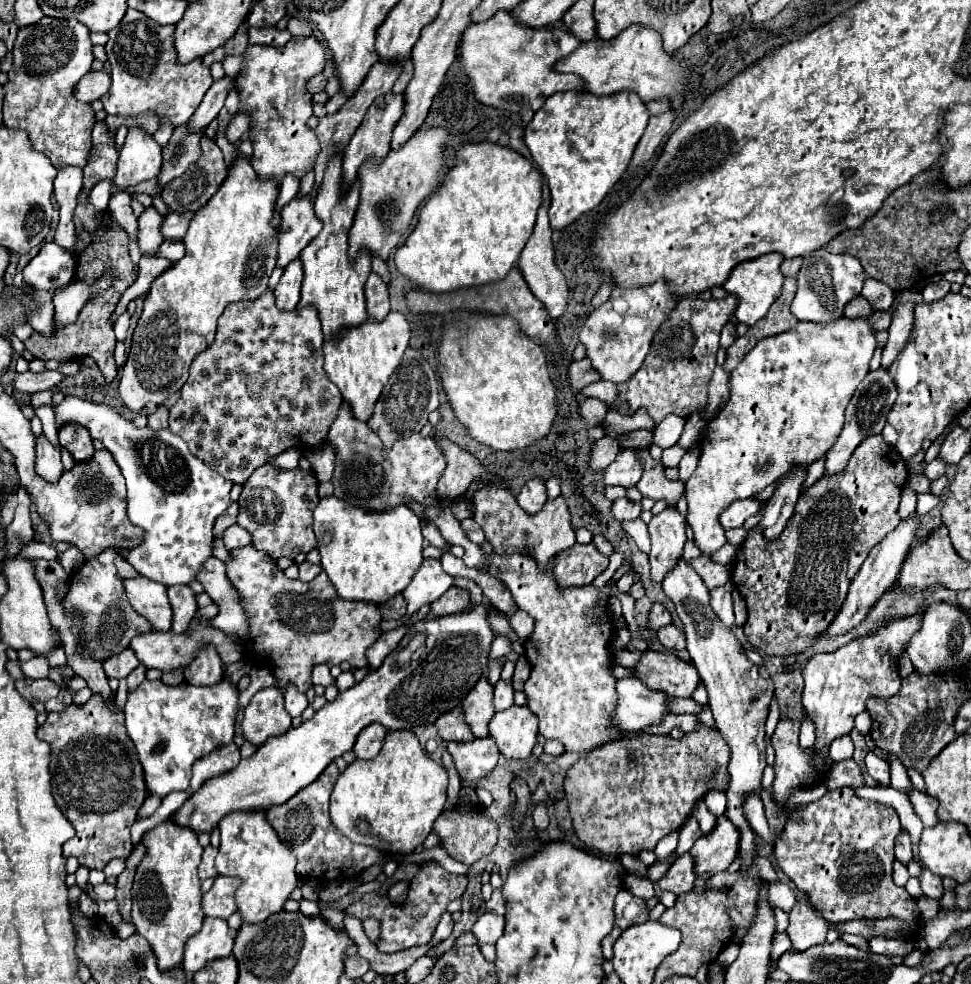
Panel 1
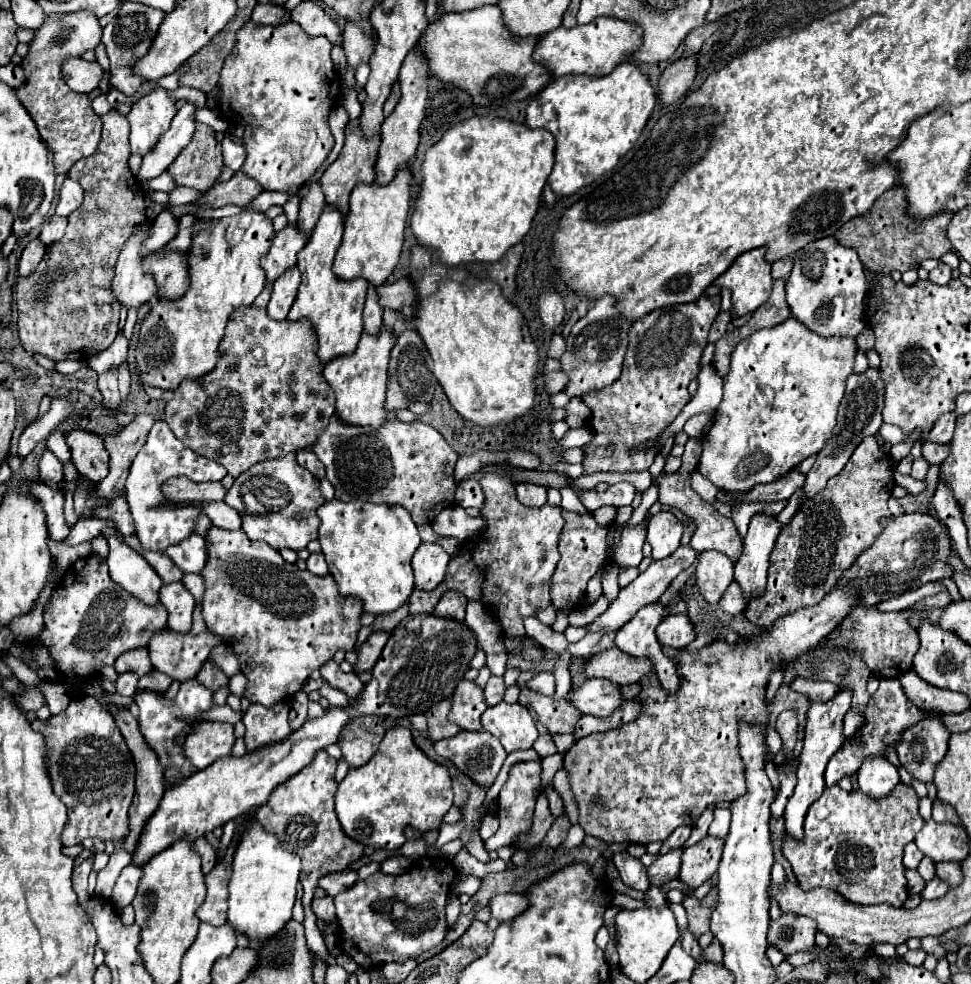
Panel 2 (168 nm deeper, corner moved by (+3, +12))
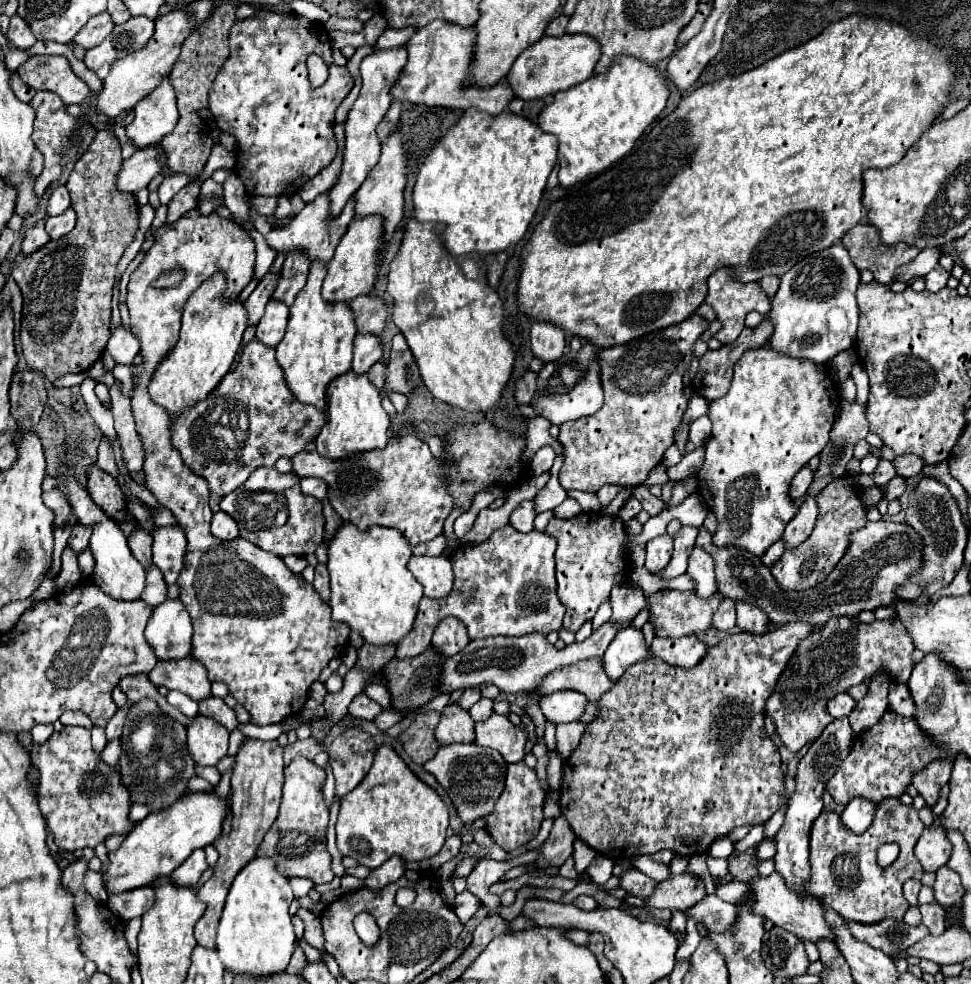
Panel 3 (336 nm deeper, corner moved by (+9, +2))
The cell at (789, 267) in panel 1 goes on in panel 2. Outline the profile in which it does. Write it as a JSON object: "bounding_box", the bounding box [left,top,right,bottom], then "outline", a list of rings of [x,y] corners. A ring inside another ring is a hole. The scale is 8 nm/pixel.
{"bounding_box":[772,258,792,280],"outline":[[[782,258],[772,264],[772,278],[774,280],[786,278],[790,274],[790,270],[792,270],[792,258]]]}

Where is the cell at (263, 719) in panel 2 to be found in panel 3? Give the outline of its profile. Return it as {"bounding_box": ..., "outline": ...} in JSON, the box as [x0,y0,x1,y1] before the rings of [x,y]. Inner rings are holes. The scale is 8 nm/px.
{"bounding_box":[194,738,284,948],"outline":[[[246,738],[236,754],[236,764],[232,770],[232,832],[230,836],[220,836],[214,846],[220,852],[220,858],[214,866],[214,874],[208,882],[204,882],[198,890],[198,898],[206,904],[204,916],[196,922],[194,934],[200,946],[214,948],[216,946],[216,928],[218,920],[224,908],[226,894],[230,890],[232,878],[242,870],[248,860],[256,856],[256,848],[262,842],[264,834],[270,830],[272,822],[276,820],[278,814],[278,804],[280,804],[280,790],[284,782],[284,760],[282,760],[282,748],[278,746],[276,740],[256,740],[256,738]]]}

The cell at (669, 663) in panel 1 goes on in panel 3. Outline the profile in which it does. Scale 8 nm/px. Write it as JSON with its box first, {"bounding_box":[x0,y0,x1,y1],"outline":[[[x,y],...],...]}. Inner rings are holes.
{"bounding_box":[538,658,616,702],"outline":[[[590,658],[590,660],[578,662],[576,666],[566,666],[564,670],[556,670],[556,674],[550,674],[540,684],[538,692],[552,694],[558,690],[576,690],[576,692],[586,694],[586,698],[590,702],[596,702],[614,684],[616,684],[616,680],[612,680],[604,674],[602,658]]]}

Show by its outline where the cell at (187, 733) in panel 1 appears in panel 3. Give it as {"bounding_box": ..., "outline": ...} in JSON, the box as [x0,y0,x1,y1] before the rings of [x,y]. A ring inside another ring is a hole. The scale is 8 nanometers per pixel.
{"bounding_box":[168,692,198,718],"outline":[[[168,692],[168,702],[172,702],[172,706],[176,706],[182,714],[194,718],[198,714],[198,702],[194,702],[192,698],[188,698],[182,692]]]}

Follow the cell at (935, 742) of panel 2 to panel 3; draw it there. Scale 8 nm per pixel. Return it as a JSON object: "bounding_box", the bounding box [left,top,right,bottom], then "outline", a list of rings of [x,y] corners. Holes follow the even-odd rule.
{"bounding_box":[912,760,952,808],"outline":[[[932,760],[926,764],[920,772],[912,776],[912,786],[918,790],[918,794],[926,800],[926,804],[932,808],[938,800],[940,788],[948,782],[952,774],[952,762],[948,760]]]}

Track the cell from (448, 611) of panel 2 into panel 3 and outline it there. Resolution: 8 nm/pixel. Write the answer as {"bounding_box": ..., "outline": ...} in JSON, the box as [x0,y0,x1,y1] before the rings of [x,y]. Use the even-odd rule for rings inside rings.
{"bounding_box":[432,616,470,656],"outline":[[[454,616],[444,618],[444,620],[436,626],[434,636],[432,636],[432,644],[434,644],[436,650],[440,650],[444,656],[452,656],[452,654],[460,652],[468,642],[470,642],[470,638],[468,638],[466,626],[464,626],[458,618],[454,618]]]}

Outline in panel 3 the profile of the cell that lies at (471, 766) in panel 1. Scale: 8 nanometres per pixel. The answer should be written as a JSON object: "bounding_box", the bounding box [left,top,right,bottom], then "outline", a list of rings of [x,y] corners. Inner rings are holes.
{"bounding_box":[424,744,506,824],"outline":[[[446,744],[440,746],[438,754],[424,764],[424,770],[436,776],[436,780],[446,788],[450,800],[454,802],[458,816],[464,824],[470,824],[492,812],[496,798],[500,796],[506,780],[504,758],[490,748],[472,744]]]}

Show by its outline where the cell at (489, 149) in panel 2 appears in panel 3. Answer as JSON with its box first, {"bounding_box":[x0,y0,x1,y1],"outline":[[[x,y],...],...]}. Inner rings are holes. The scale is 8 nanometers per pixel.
{"bounding_box":[414,110,558,256],"outline":[[[466,110],[464,116],[446,132],[446,136],[430,152],[430,156],[424,160],[424,164],[422,164],[422,168],[418,172],[416,186],[414,186],[414,220],[444,224],[444,228],[440,232],[440,238],[444,240],[444,248],[452,256],[466,256],[466,254],[472,254],[472,252],[496,254],[496,252],[506,250],[508,246],[514,246],[516,242],[520,242],[524,238],[524,234],[528,230],[528,224],[532,222],[532,218],[536,214],[536,208],[540,204],[540,198],[542,198],[542,192],[544,192],[544,186],[546,186],[546,180],[548,180],[548,174],[552,172],[552,168],[556,164],[556,148],[558,148],[556,146],[556,136],[542,132],[534,122],[530,122],[530,120],[522,118],[522,116],[516,116],[516,114],[510,114],[510,112],[490,116],[490,114],[480,112],[480,110]]]}

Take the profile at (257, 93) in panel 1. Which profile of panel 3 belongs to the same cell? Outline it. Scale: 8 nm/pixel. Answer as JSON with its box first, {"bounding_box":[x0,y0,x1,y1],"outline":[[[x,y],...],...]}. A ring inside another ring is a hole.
{"bounding_box":[210,12,354,196],"outline":[[[256,12],[250,18],[238,20],[230,30],[230,56],[216,74],[210,90],[210,106],[218,128],[228,132],[238,142],[236,174],[246,186],[248,196],[292,196],[302,186],[326,168],[336,154],[336,138],[332,132],[334,112],[346,94],[352,90],[354,78],[348,68],[332,64],[332,48],[324,24],[312,22],[298,14],[282,12]],[[318,54],[330,68],[328,80],[320,88],[312,88],[306,70],[306,56]]]}

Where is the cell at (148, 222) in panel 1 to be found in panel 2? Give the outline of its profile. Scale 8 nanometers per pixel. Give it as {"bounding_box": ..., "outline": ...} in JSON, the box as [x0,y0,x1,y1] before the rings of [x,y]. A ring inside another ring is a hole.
{"bounding_box":[112,222,156,310],"outline":[[[144,222],[126,242],[116,262],[112,292],[118,304],[122,304],[124,308],[138,310],[142,304],[150,302],[156,296],[156,284],[142,272],[142,258],[140,258],[140,246],[148,238],[148,230],[150,222]]]}

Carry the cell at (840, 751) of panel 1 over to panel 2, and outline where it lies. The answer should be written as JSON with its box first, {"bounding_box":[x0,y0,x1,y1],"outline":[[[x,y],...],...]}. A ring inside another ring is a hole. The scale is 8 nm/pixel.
{"bounding_box":[844,708,864,738],"outline":[[[852,708],[852,710],[846,714],[846,718],[844,718],[844,734],[846,734],[848,738],[852,738],[852,736],[862,728],[862,724],[864,724],[864,714],[862,714],[860,710]]]}

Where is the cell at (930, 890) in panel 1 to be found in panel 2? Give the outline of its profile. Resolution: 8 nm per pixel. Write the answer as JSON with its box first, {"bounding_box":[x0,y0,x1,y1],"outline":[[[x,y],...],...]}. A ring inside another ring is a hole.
{"bounding_box":[922,878,948,900],"outline":[[[932,878],[932,880],[926,884],[926,888],[924,888],[924,892],[922,892],[922,898],[924,898],[924,900],[936,900],[936,898],[942,898],[946,892],[948,892],[948,886],[946,886],[940,878]]]}

